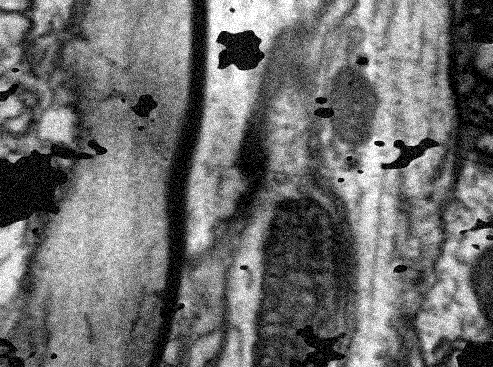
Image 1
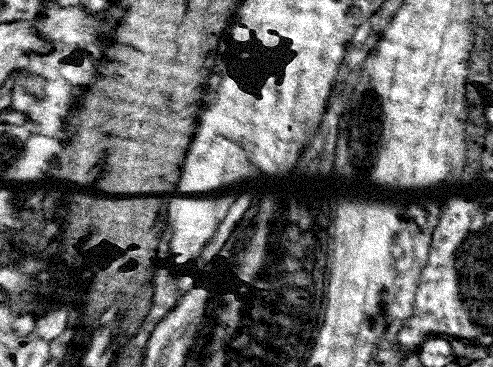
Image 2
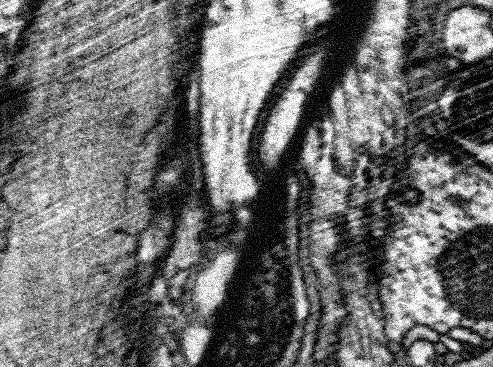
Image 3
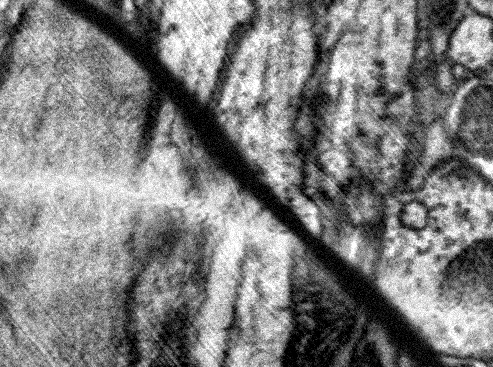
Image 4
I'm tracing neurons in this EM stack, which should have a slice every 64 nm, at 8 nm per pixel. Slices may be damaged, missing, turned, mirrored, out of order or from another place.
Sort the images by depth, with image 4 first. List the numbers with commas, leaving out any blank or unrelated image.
4, 3, 1, 2

